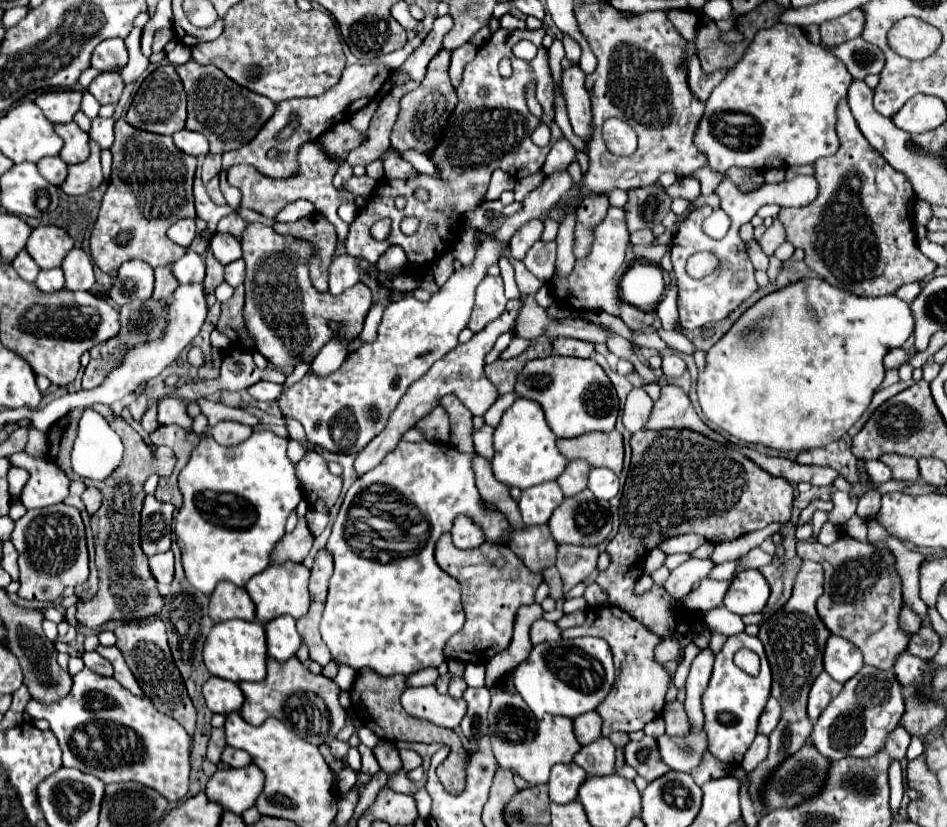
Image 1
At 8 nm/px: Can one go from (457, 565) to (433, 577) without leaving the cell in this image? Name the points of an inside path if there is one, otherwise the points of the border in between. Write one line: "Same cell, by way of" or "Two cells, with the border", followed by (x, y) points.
Two cells, with the border (464, 623), (465, 615), (461, 602), (460, 584), (444, 570), (441, 570), (435, 560), (435, 546), (438, 539), (444, 533), (450, 532)

